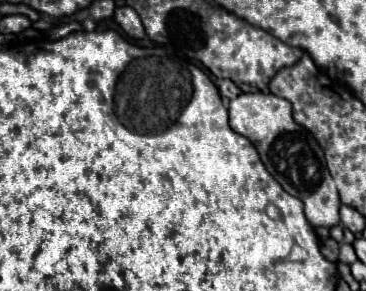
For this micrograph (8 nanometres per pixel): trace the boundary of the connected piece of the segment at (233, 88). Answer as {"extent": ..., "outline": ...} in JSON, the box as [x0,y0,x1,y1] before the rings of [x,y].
{"extent":[217,79,241,99],"outline":[[[229,79],[219,81],[217,87],[219,87],[219,93],[221,93],[223,97],[227,97],[227,99],[235,99],[235,97],[241,93],[241,89],[239,89],[233,81],[229,81]]]}

